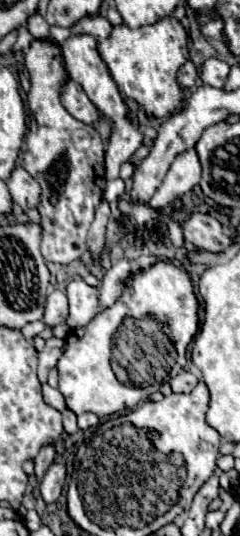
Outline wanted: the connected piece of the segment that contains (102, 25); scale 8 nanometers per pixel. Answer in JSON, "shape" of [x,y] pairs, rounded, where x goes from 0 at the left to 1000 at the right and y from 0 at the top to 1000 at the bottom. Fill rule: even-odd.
{"shape":[[[438,30],[346,34],[346,41],[329,41],[329,45],[313,45],[313,49],[296,52],[296,60],[313,60],[313,63],[354,60],[354,63],[388,63],[388,67],[413,71],[413,75],[454,71],[454,67],[463,67],[463,56],[471,56],[471,49],[463,49],[463,41],[454,41]]]}

